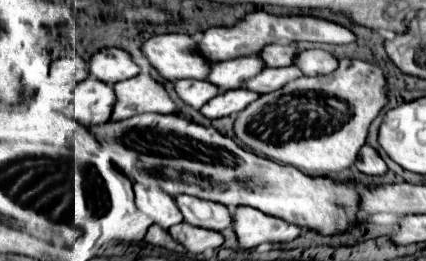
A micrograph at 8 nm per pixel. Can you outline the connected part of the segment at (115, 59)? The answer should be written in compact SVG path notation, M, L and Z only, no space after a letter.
M104 48L96 52L88 62L88 74L104 84L116 84L120 80L132 78L140 72L130 54L120 48Z

